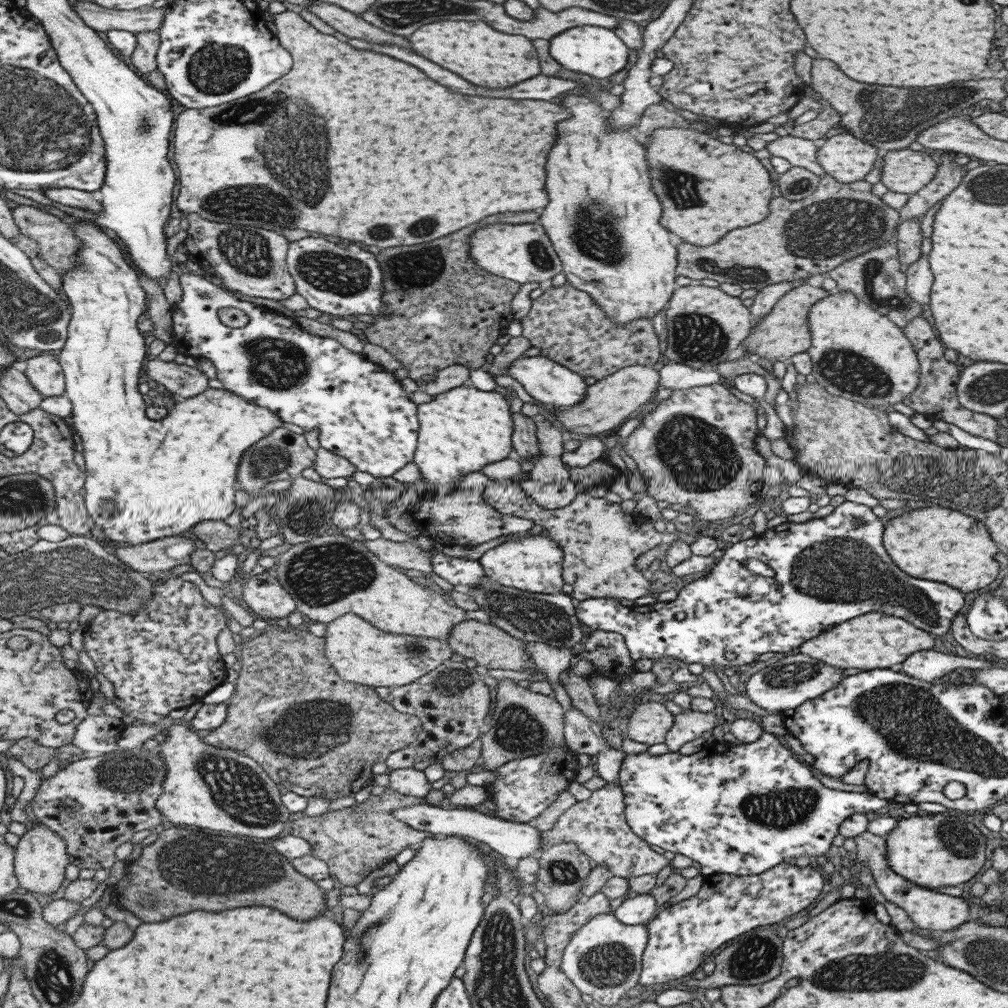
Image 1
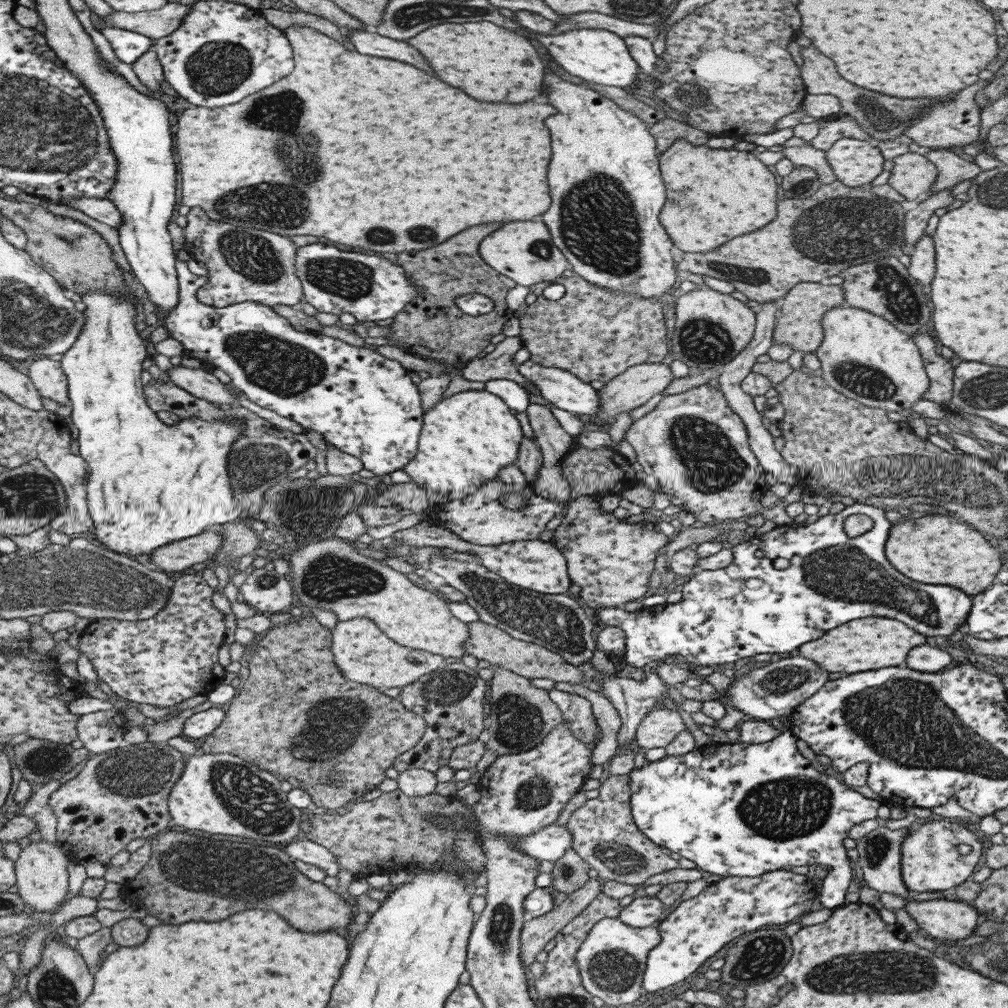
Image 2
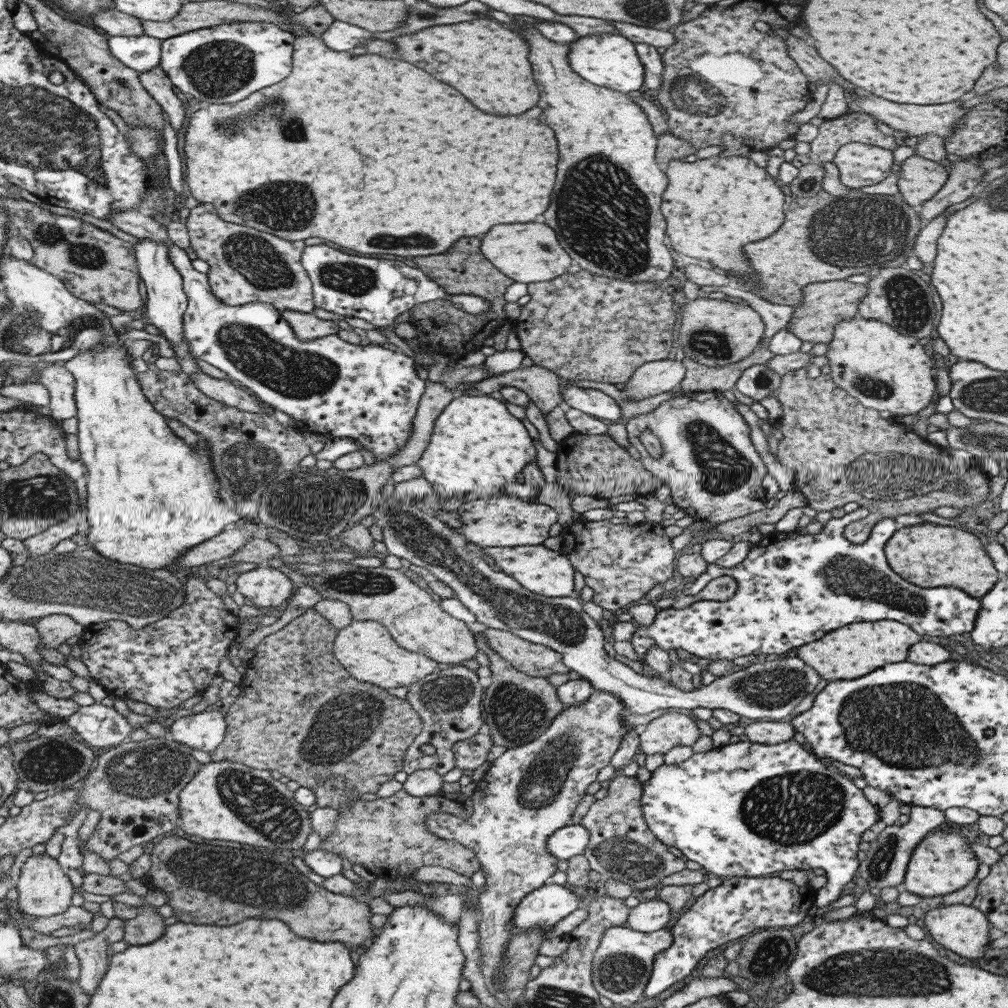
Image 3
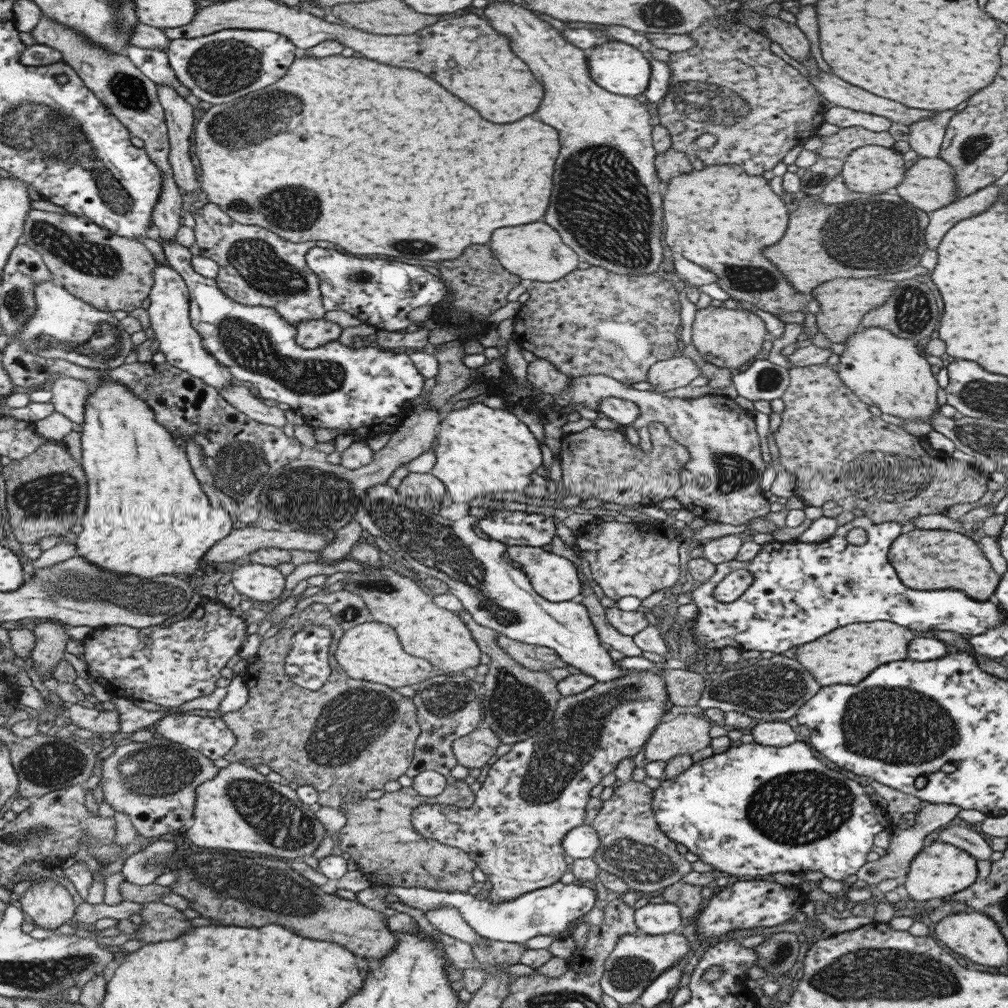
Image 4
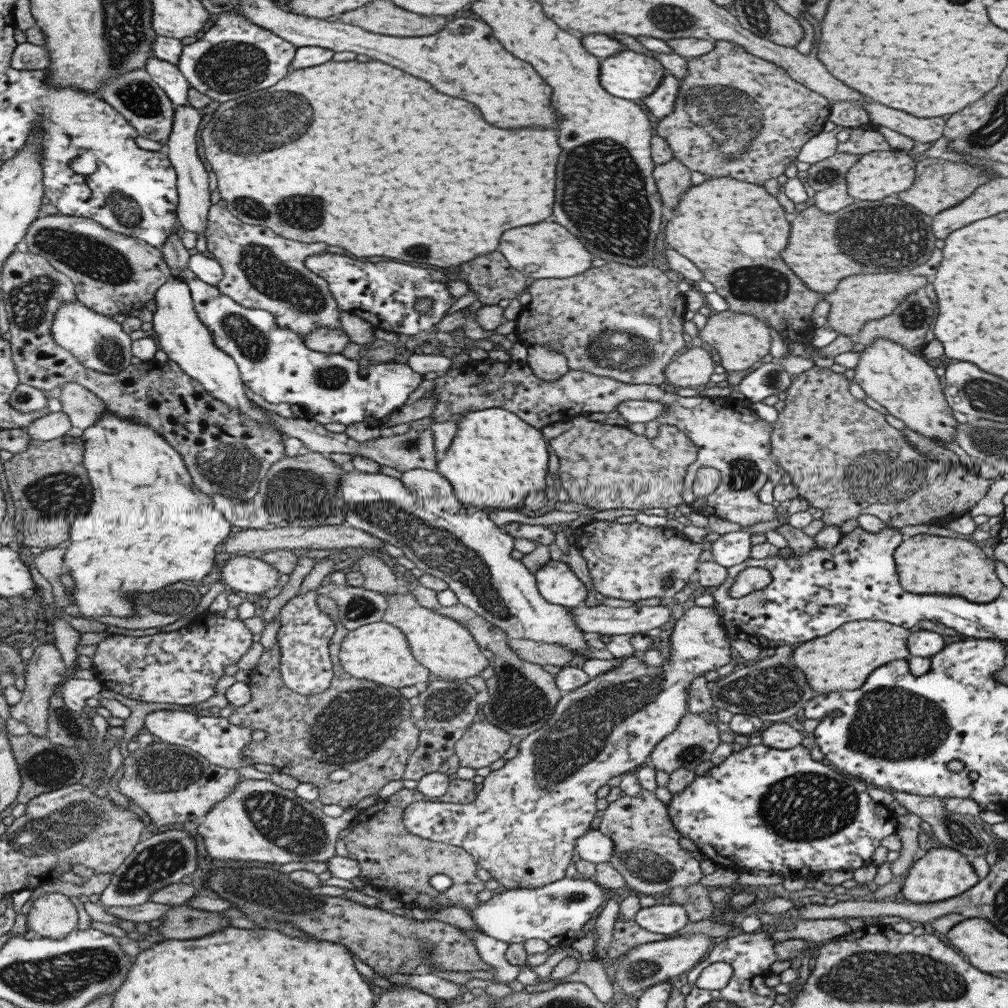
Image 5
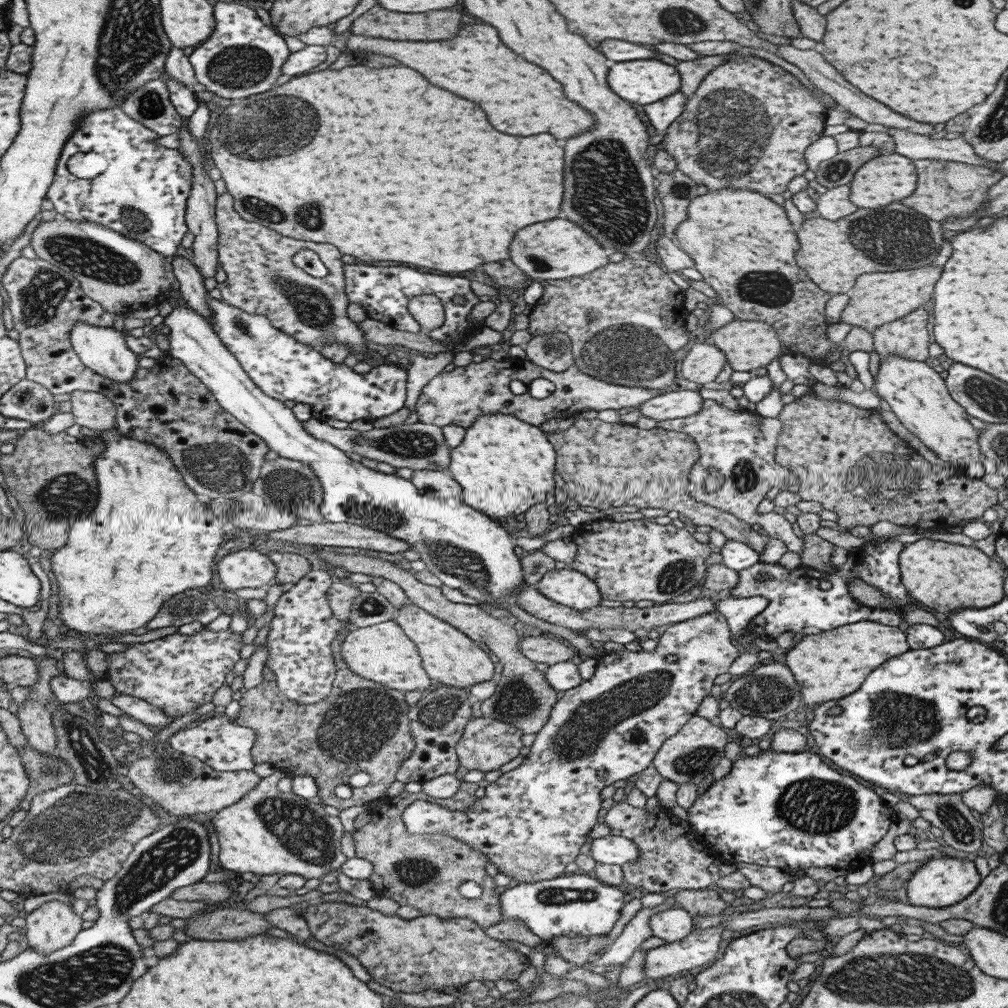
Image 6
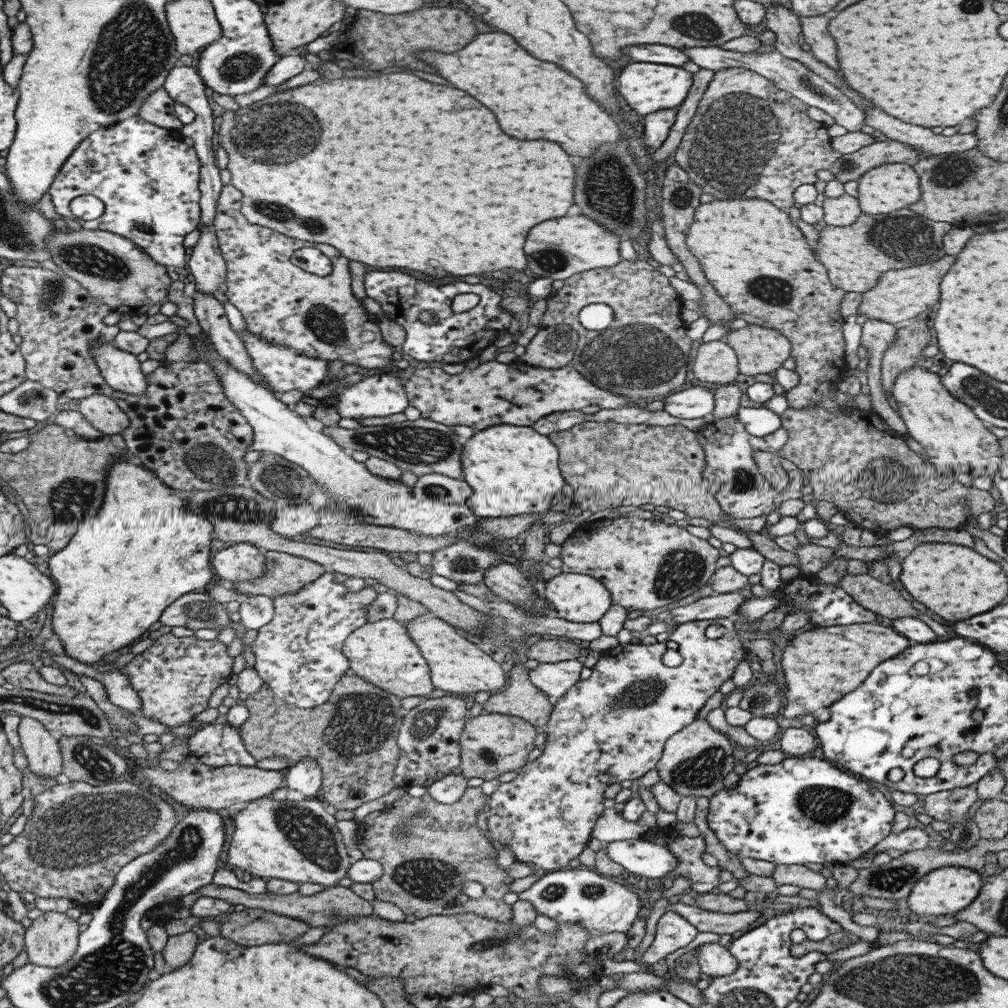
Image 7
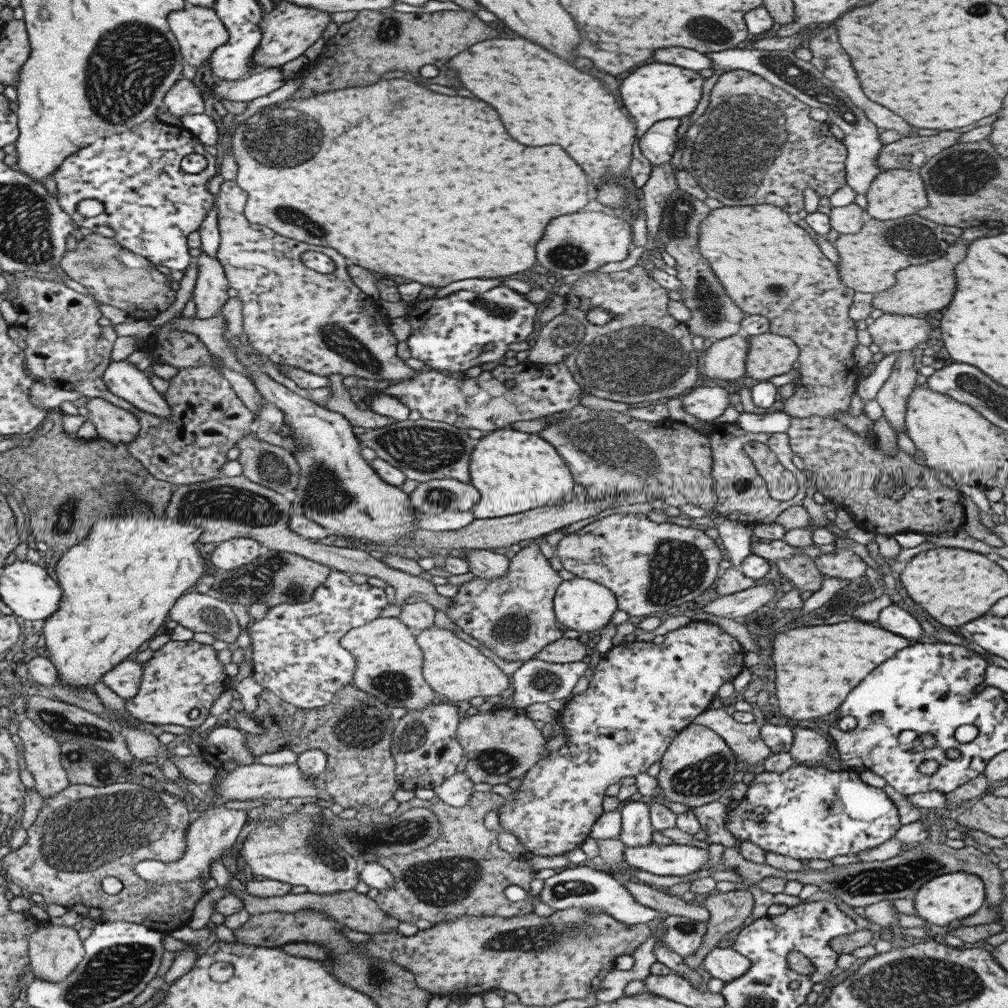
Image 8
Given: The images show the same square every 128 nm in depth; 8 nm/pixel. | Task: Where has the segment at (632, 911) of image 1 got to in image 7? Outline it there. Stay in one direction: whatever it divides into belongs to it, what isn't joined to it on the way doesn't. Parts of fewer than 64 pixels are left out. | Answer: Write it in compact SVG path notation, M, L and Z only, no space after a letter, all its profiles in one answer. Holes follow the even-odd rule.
M666 910L656 923L656 929L654 934L654 939L651 942L645 952L639 956L642 961L646 962L648 967L644 967L633 960L623 960L623 961L614 961L612 958L602 960L599 963L601 967L601 973L605 976L612 974L627 974L627 973L660 973L663 972L663 968L661 966L662 962L665 960L666 956L679 948L683 948L693 940L695 934L697 934L698 930L691 926L691 923L687 922L682 916L679 916L676 912L671 910Z

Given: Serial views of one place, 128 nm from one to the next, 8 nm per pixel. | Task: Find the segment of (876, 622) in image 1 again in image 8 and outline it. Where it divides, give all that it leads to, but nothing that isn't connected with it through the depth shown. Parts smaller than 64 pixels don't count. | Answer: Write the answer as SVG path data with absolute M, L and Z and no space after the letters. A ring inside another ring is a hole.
M861 621L796 627L775 634L771 660L778 707L789 720L831 718L847 692L912 640Z

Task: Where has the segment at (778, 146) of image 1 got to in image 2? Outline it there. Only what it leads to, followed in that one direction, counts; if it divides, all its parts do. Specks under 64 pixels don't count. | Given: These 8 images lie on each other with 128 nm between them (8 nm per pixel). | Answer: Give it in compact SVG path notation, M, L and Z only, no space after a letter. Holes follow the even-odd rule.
M809 142L801 143L799 146L777 148L783 153L785 159L794 166L807 166L812 168L819 179L820 184L829 184L836 180L833 171L829 168L822 150L817 150Z

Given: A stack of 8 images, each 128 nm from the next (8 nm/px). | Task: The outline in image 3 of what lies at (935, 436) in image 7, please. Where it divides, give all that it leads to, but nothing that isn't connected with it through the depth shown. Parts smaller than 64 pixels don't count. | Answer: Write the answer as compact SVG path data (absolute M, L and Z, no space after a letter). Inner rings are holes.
M859 315L840 320L833 326L833 338L824 355L829 367L829 377L864 408L889 412L891 417L917 414L919 410L927 407L935 392L932 370L937 361L930 359L917 341L909 335L898 334L888 324L878 320L865 320Z

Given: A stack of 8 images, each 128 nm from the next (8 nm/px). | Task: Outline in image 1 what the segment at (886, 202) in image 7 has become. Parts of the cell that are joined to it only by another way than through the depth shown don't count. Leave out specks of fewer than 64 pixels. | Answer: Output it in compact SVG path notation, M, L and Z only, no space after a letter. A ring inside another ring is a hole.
M849 133L834 134L818 143L815 156L830 177L842 183L860 181L873 168L877 149Z

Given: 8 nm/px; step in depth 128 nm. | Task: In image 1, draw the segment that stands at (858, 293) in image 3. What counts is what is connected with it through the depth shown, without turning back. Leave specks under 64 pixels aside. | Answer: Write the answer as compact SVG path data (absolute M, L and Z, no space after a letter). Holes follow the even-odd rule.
M805 282L790 289L777 302L774 302L773 308L768 310L768 313L752 325L751 332L741 342L741 348L749 349L749 353L755 354L755 358L761 357L772 362L787 362L793 354L809 350L811 333L806 323L806 316L810 306L827 295L828 292L821 287L813 287Z

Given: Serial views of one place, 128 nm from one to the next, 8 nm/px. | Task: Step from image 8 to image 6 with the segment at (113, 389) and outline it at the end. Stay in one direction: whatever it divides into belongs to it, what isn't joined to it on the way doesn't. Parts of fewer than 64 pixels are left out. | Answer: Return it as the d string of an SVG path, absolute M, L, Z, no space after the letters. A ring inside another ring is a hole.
M77 321L69 330L69 343L81 364L98 376L109 378L119 384L127 384L135 378L139 358L128 350L123 334L113 327L98 327L88 325L85 321Z

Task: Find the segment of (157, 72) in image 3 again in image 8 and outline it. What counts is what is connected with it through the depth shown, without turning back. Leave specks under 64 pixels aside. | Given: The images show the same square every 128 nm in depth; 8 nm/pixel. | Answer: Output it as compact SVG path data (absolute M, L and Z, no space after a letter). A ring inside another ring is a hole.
M201 252L196 256L197 276L192 290L195 304L194 315L200 319L211 318L219 314L219 309L227 300L228 280L223 267L216 257Z

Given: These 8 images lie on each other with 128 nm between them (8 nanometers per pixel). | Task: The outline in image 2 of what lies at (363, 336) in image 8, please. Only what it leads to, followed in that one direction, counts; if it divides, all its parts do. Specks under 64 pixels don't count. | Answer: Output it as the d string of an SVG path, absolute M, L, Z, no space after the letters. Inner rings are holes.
M199 207L190 208L185 215L185 220L186 225L182 228L184 232L182 249L193 260L203 263L207 271L207 282L199 289L197 298L201 303L205 303L207 306L232 308L237 303L251 301L269 307L282 304L296 308L297 304L303 301L301 283L294 273L297 247L288 237L211 220Z

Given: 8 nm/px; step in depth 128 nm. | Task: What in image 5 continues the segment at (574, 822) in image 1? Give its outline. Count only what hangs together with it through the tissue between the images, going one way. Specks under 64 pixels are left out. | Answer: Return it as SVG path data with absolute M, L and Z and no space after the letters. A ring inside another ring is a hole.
M641 789L636 795L623 795L613 802L608 802L605 810L596 818L595 829L613 841L613 853L608 863L617 870L617 873L626 884L626 887L636 890L640 895L660 896L673 887L685 887L698 884L703 878L699 870L699 862L693 859L690 852L679 847L678 840L681 834L675 831L675 827L669 821L667 807L655 797L650 790Z

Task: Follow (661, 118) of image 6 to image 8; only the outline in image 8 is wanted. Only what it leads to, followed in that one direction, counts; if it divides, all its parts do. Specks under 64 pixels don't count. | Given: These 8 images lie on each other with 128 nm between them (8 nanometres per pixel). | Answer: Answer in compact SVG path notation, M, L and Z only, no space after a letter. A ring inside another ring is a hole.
M676 118L661 120L649 126L647 130L638 138L637 146L641 154L652 166L659 166L670 160L676 146L676 126L680 120Z

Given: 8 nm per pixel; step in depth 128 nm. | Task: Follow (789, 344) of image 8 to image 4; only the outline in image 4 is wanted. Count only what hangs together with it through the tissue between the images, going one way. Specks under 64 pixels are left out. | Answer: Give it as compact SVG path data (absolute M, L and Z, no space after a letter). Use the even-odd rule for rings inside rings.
M713 307L697 309L691 323L691 345L705 363L734 371L747 366L761 350L767 330L759 314L749 311Z

